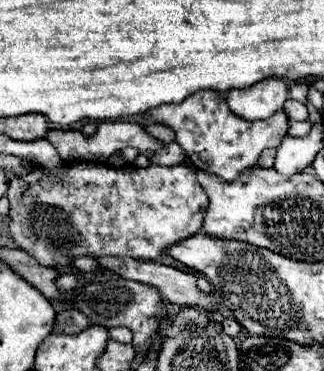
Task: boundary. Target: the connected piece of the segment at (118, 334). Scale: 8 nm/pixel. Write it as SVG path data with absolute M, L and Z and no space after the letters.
M120 326L120 328L112 328L110 330L110 338L116 340L116 342L124 342L124 344L130 344L132 342L132 330L128 330L126 326Z

